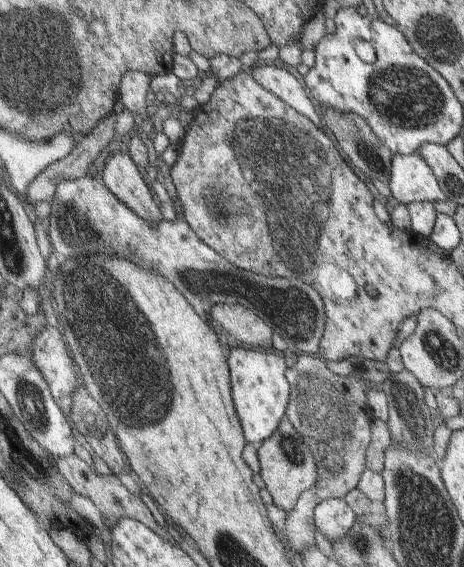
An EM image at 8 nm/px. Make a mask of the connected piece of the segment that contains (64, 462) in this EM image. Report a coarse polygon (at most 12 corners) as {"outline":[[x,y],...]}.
{"outline":[[75,454],[54,461],[73,493],[90,499],[109,528],[132,518],[166,541],[173,528],[154,521],[114,474],[102,475]]}

